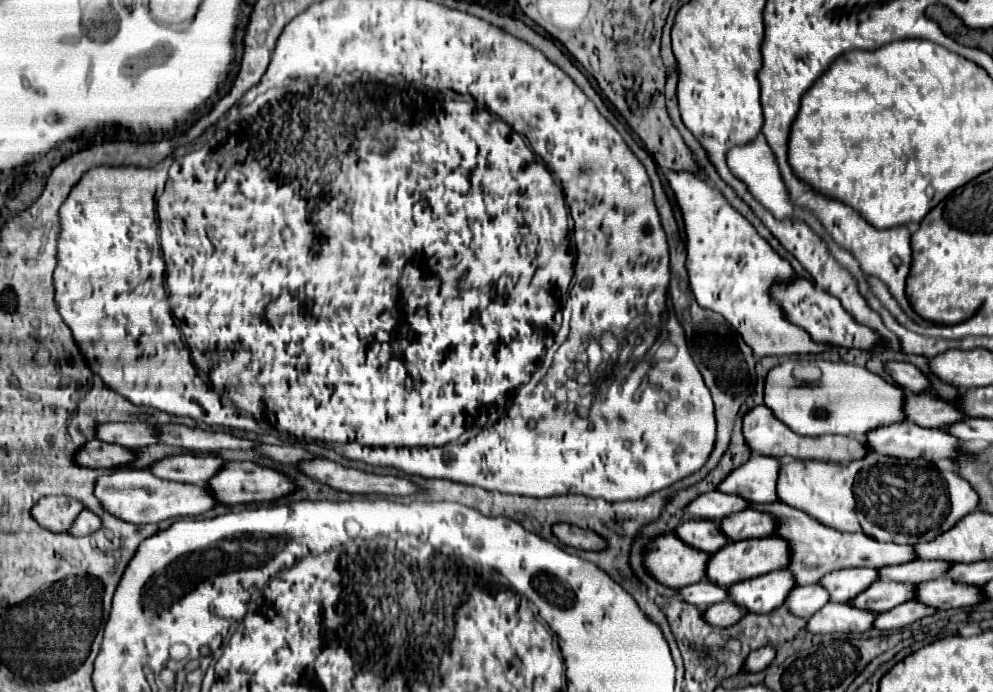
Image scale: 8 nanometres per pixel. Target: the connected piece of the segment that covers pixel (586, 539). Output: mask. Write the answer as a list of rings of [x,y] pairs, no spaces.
[[[557,523],[557,525],[553,525],[553,533],[557,535],[557,539],[563,545],[569,545],[569,547],[577,547],[577,549],[585,549],[585,551],[607,549],[607,545],[605,545],[607,541],[591,529],[581,529],[581,527],[575,527],[569,523]]]

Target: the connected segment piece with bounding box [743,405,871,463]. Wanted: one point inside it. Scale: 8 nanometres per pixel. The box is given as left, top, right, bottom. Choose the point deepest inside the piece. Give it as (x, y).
(766, 435)

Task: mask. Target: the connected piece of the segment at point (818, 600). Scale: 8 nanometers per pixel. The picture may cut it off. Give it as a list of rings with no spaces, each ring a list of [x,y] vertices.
[[[809,585],[809,587],[797,587],[785,601],[789,611],[797,617],[811,617],[815,615],[825,603],[829,603],[829,593],[823,585]]]

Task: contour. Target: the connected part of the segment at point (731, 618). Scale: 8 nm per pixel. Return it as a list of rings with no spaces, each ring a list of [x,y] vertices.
[[[729,599],[705,609],[705,621],[709,621],[715,627],[731,627],[737,621],[741,621],[741,617],[745,617],[745,615],[747,615],[747,611]]]

